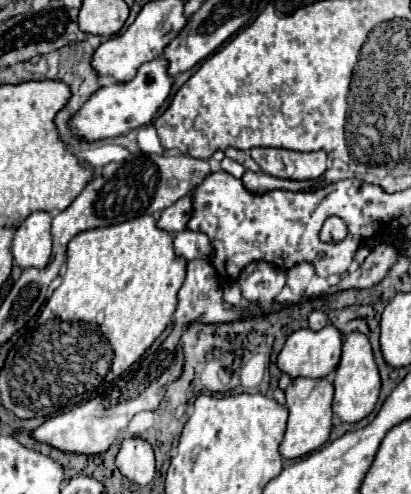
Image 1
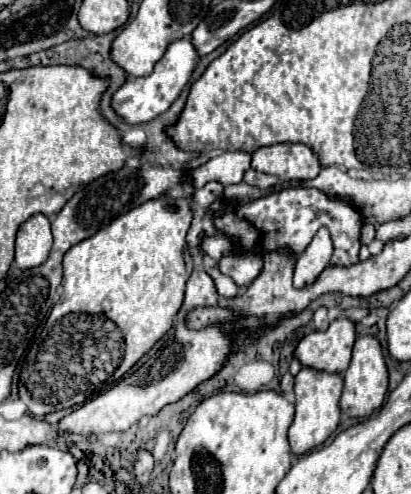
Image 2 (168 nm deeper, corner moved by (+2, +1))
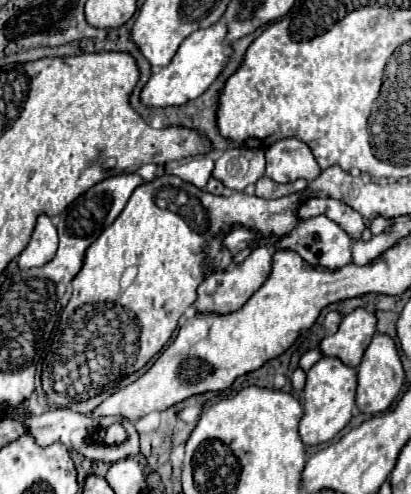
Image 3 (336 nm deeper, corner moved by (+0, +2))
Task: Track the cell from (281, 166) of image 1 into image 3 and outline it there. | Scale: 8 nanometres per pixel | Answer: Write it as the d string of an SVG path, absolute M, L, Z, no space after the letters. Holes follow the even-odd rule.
M297 138L275 142L265 152L265 160L265 176L269 176L273 182L293 182L297 178L305 178L307 182L311 182L321 174L321 168L315 162L309 146Z

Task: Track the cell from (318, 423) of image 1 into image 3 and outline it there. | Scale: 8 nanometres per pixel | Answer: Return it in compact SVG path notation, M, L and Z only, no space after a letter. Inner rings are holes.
M325 356L311 366L303 388L305 404L303 404L303 418L299 422L299 436L305 446L317 446L329 442L335 438L337 432L345 428L345 424L351 420L351 410L355 406L355 386L357 386L355 370L345 366L339 358Z

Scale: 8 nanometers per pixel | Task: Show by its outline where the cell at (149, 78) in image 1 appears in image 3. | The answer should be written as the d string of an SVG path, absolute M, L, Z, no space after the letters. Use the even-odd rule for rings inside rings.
M215 22L211 28L197 30L191 36L187 36L181 42L171 64L155 70L147 80L147 84L141 88L139 94L141 102L147 108L167 108L167 106L181 106L187 100L201 96L209 88L209 84L217 78L217 74L221 72L221 68L227 64L231 56L231 46L229 42L225 42L225 34L227 34L227 26L223 22Z

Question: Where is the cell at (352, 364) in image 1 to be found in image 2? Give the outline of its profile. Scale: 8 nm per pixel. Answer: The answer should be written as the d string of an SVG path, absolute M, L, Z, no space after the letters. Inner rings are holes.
M357 337L355 347L353 347L353 359L349 369L345 371L345 389L343 389L343 397L341 397L341 411L351 415L351 417L367 417L373 411L377 411L383 405L387 387L389 387L389 373L387 373L387 365L383 359L383 349L381 343L371 337Z

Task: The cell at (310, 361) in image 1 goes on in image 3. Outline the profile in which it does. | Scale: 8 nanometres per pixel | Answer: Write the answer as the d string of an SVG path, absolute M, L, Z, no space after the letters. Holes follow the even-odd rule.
M357 308L341 320L339 330L333 336L321 340L319 350L323 356L335 356L343 364L357 368L369 340L375 334L375 322L377 318L373 312Z

